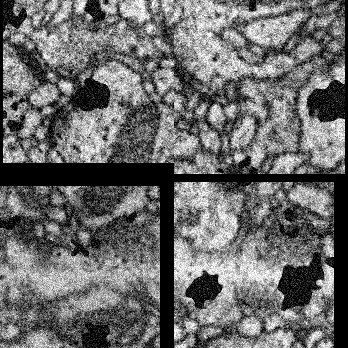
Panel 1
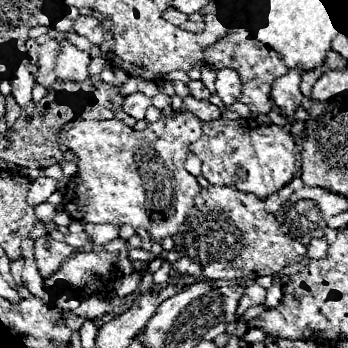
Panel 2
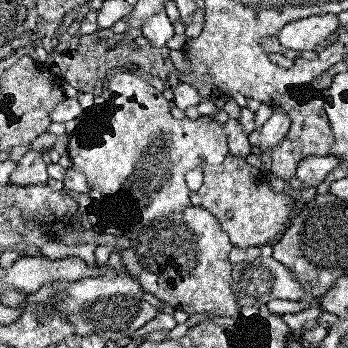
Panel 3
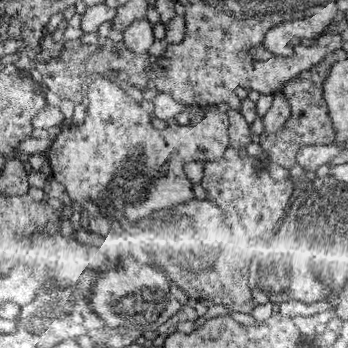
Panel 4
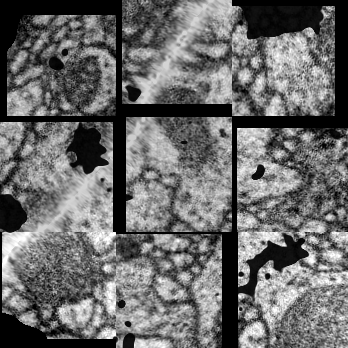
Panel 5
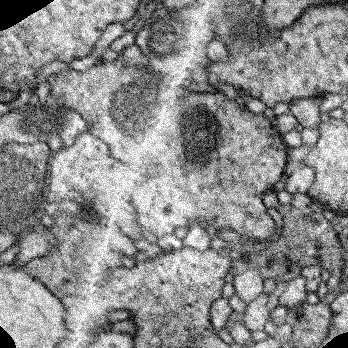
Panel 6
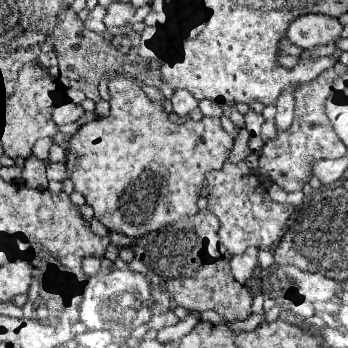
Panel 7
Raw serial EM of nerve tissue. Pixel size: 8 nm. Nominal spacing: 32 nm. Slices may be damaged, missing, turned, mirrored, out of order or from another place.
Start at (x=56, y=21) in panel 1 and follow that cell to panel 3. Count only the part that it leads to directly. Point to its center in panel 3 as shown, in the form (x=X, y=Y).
(x=89, y=27)

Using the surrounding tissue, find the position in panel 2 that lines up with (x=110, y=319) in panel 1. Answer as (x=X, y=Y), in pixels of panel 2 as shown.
(x=188, y=316)

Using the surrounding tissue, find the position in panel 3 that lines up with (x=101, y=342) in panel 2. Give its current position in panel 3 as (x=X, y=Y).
(x=18, y=270)

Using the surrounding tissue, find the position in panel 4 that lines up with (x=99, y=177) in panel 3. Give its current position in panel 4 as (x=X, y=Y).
(x=78, y=185)

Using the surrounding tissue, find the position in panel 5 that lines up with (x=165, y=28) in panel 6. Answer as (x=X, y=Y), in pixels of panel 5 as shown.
(x=75, y=82)

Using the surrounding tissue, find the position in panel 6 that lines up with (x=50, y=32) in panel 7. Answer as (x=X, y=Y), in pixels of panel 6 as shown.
(x=347, y=248)

